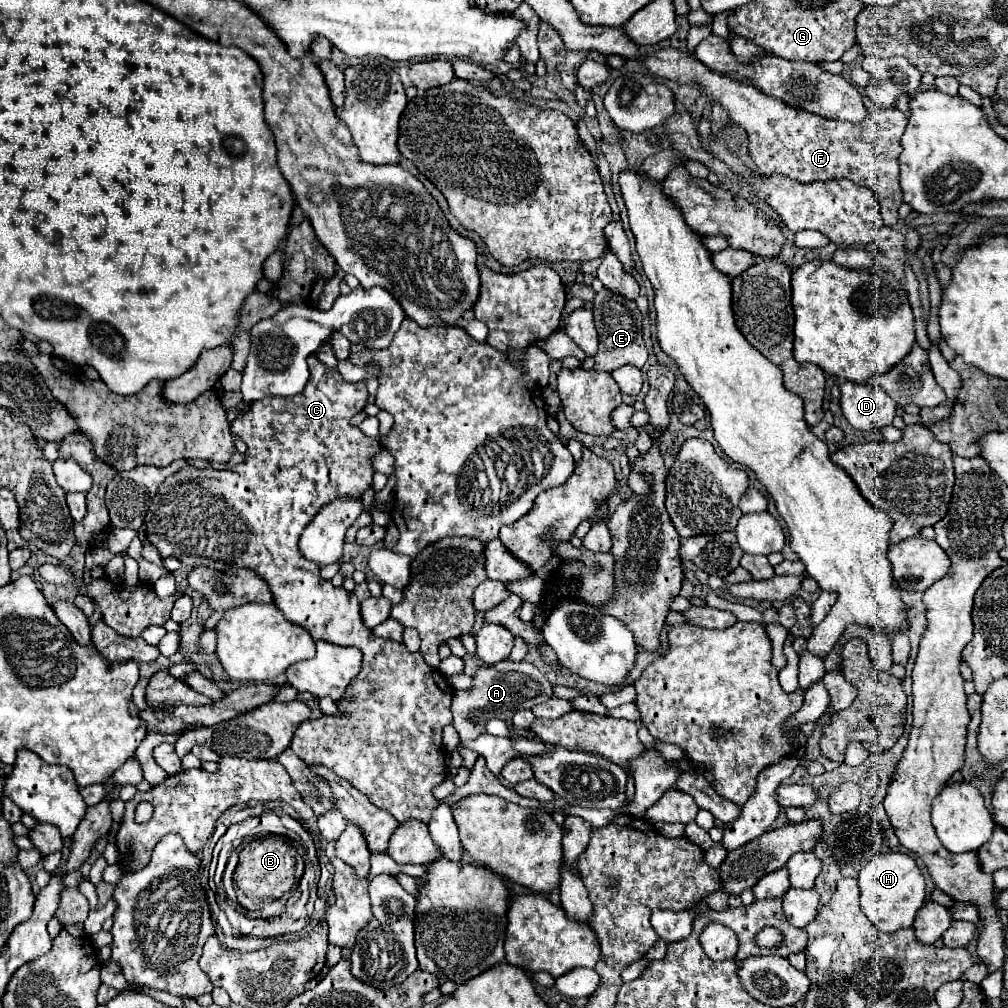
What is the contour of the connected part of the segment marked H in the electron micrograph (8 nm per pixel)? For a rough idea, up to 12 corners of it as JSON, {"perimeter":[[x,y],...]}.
{"perimeter":[[912,856],[872,858],[858,874],[862,912],[892,934],[912,928],[926,880]]}

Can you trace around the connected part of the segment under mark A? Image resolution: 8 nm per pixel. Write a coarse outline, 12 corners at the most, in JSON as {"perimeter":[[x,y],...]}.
{"perimeter":[[534,664],[480,666],[452,700],[462,742],[552,696]]}

